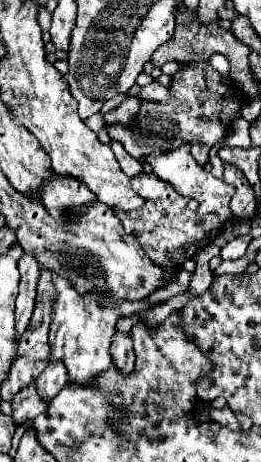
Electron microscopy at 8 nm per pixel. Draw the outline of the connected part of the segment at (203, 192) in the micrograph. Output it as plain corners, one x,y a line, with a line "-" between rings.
182,144
178,146
176,150
170,150
170,152
162,152
158,156
146,156
146,162
152,166
154,174
164,178
166,182
170,182
174,186
174,190
182,196
188,196
188,198
194,198
200,202
200,214
208,214
208,212
214,212
222,222
230,220
232,218
232,212
230,212
230,198
234,196
234,188
230,184
226,184
224,180
220,178
214,178
210,172
204,170
204,166
200,166
192,154
190,154
190,144

